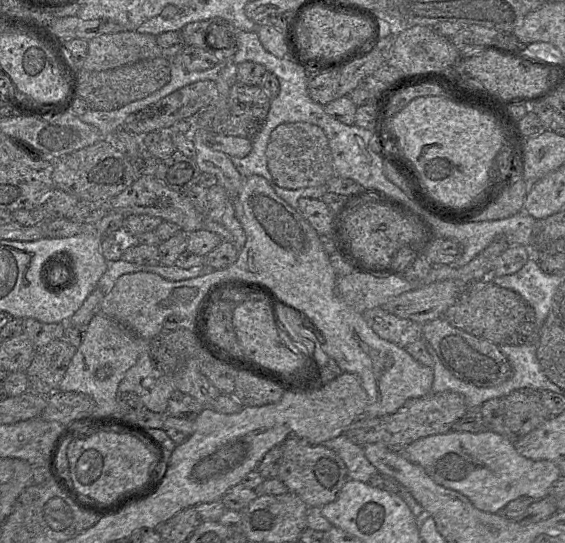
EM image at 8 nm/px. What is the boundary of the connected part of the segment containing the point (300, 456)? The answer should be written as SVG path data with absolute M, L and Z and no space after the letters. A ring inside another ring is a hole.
M289 437L282 443L282 458L277 478L308 507L319 508L333 502L349 480L347 467L336 452L324 444L313 444L298 437Z

